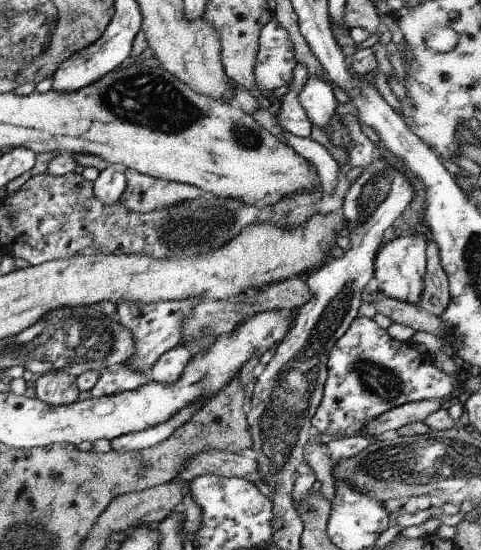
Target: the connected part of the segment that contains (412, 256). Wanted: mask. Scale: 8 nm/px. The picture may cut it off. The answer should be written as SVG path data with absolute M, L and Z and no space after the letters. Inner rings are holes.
M419 232L418 235L402 235L385 243L373 261L373 278L376 280L378 293L394 301L420 307L418 303L420 303L420 293L424 289L426 247L425 237Z

